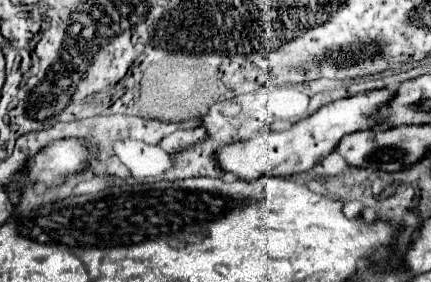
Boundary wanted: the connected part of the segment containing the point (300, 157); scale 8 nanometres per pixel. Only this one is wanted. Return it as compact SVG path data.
M370 90L364 94L356 94L346 100L336 100L332 104L322 106L312 116L298 120L288 130L262 130L250 140L238 140L228 146L218 148L218 154L214 154L216 166L224 172L234 174L238 180L258 180L258 176L292 176L298 172L306 172L322 162L340 142L344 134L356 132L356 130L370 130L376 128L378 114L376 110L390 100L392 92L388 90Z

